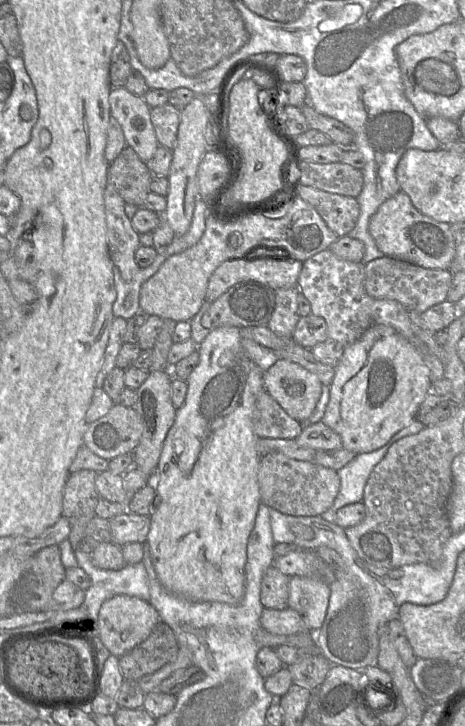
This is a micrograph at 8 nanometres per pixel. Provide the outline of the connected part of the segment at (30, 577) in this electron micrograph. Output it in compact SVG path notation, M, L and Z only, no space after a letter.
M52 545L41 549L28 560L26 570L11 592L11 614L48 610L53 592L65 579L66 568L61 562L59 546Z

